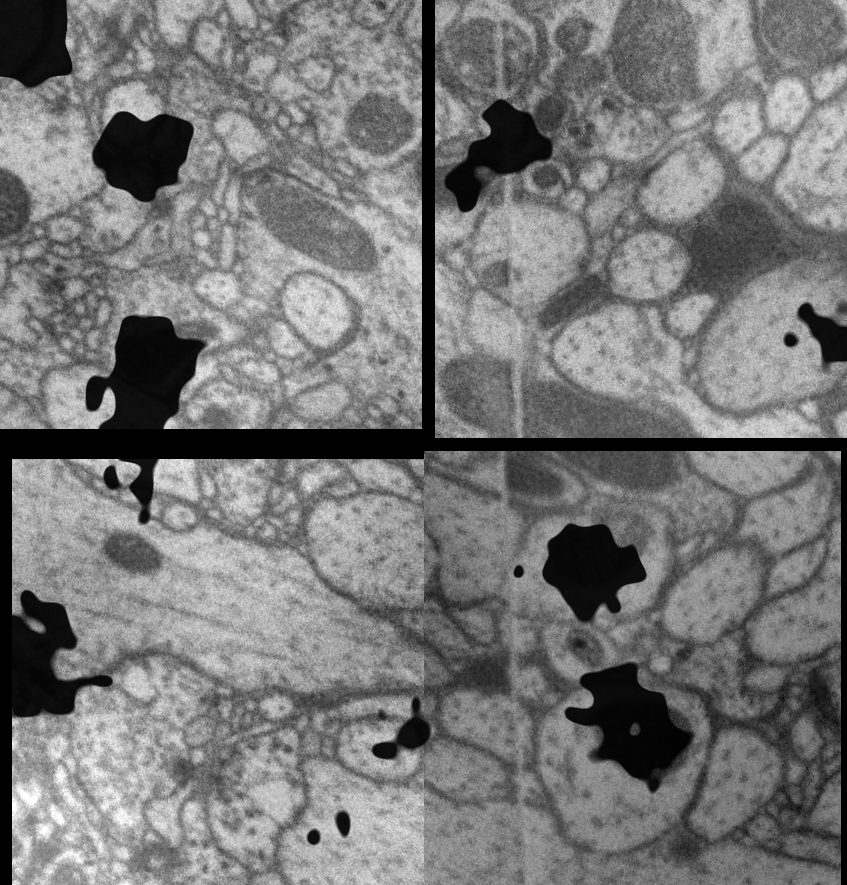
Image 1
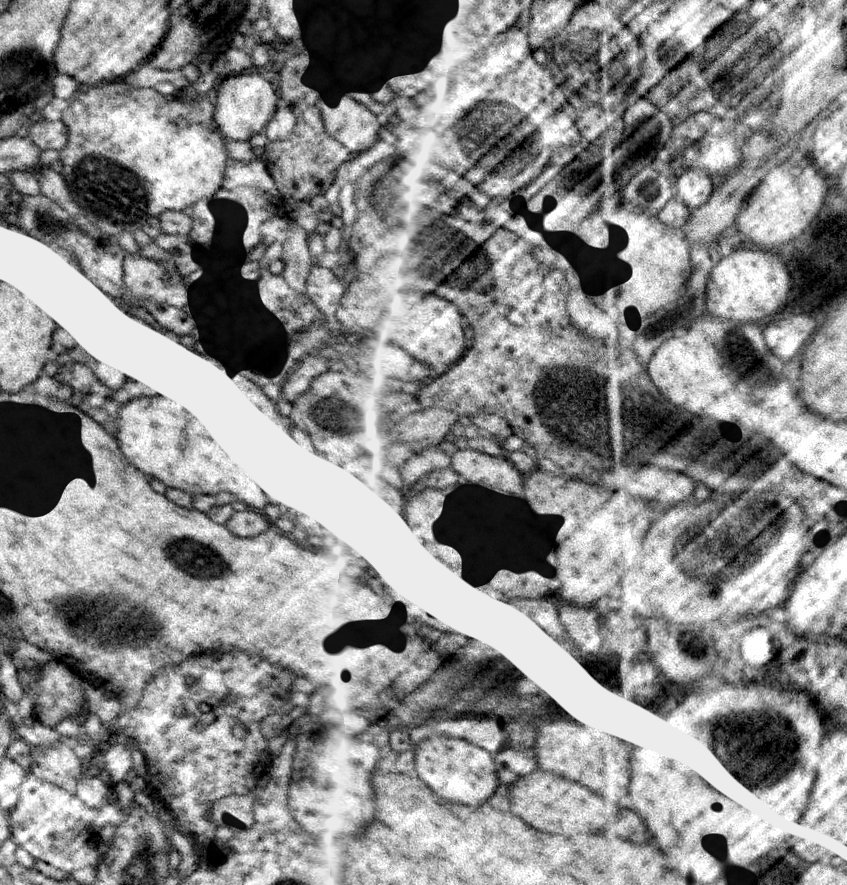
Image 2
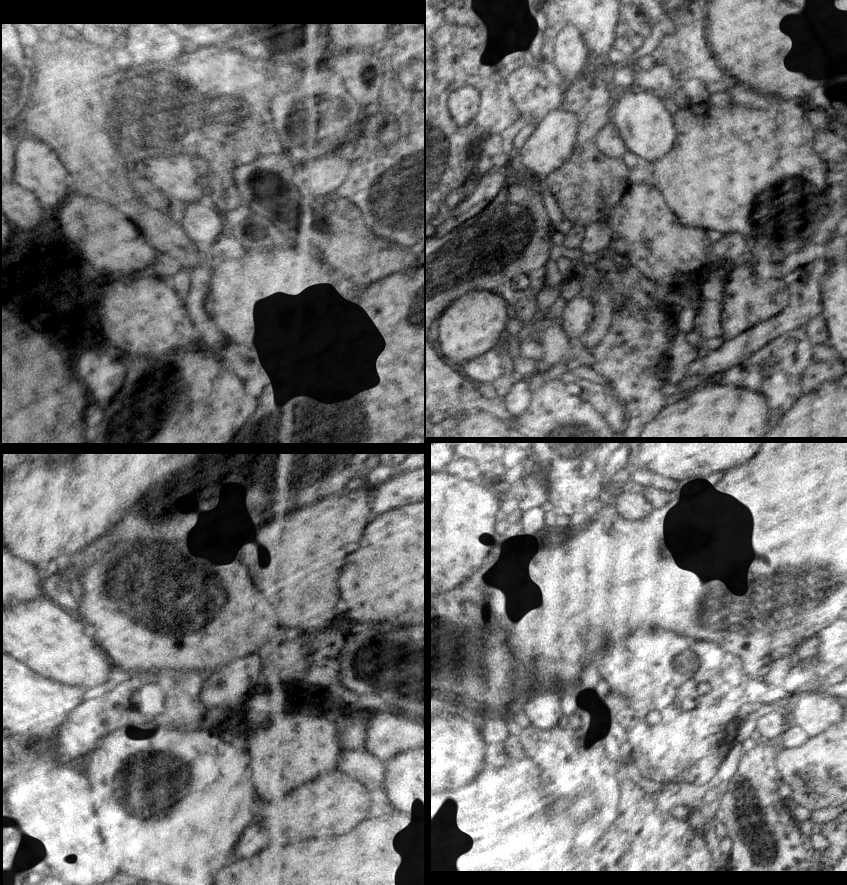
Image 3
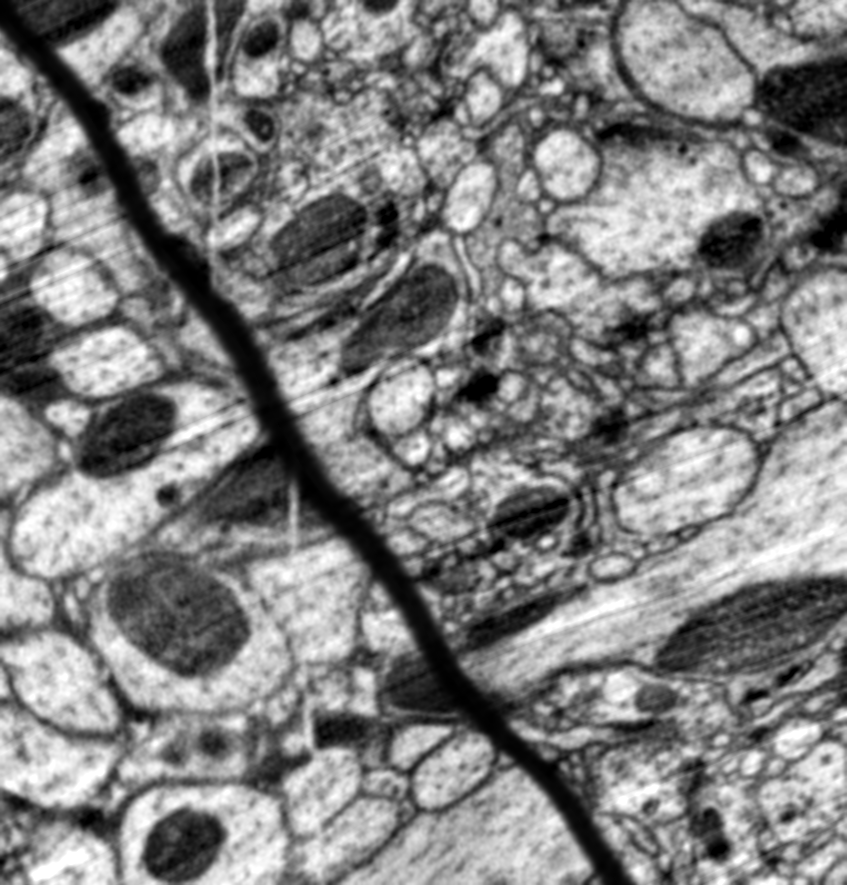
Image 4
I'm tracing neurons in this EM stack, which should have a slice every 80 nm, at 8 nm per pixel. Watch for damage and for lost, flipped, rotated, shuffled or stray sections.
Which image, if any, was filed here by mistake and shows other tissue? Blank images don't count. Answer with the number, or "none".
none

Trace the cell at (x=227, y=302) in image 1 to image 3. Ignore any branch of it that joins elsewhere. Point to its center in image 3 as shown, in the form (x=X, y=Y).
(x=581, y=312)

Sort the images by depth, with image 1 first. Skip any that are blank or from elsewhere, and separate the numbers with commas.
1, 2, 3, 4

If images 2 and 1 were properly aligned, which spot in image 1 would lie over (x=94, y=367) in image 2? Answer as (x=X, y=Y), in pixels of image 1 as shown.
(x=8, y=333)

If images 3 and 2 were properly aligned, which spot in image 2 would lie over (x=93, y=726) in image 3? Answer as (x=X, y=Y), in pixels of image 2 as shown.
(x=818, y=673)

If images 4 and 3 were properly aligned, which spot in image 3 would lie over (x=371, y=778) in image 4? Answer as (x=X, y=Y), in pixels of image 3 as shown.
(x=336, y=755)

